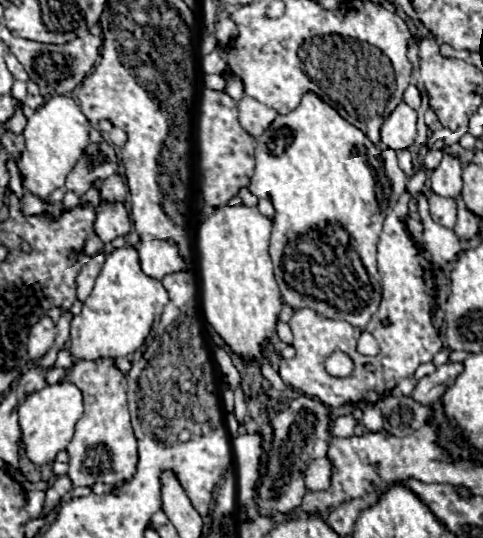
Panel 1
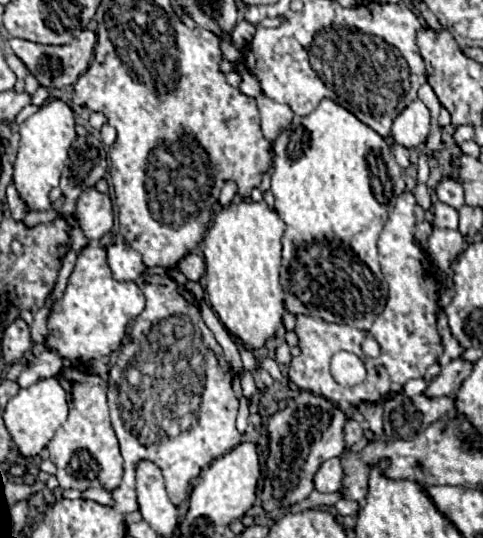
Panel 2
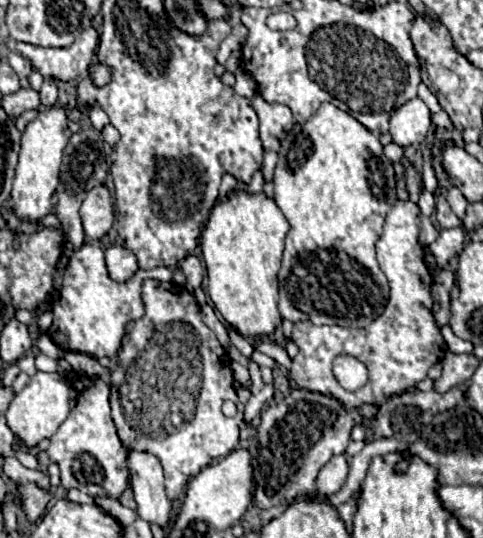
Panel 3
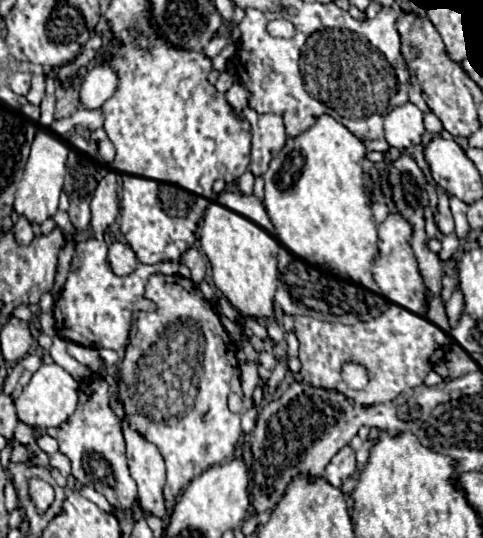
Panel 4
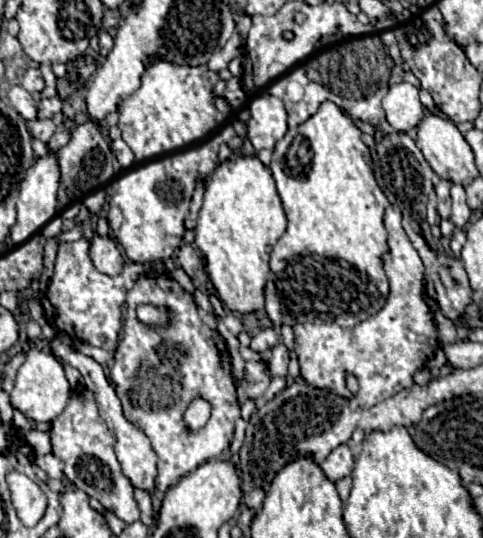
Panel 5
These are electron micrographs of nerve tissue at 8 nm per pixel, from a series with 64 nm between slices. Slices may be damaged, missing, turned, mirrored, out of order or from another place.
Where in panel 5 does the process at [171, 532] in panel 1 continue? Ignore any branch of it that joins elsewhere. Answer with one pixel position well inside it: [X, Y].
[134, 536]

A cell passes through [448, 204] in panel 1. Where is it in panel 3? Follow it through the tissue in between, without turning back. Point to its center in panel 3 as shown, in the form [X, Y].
[447, 216]

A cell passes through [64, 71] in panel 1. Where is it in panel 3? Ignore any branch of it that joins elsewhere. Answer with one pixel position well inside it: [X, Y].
[66, 64]

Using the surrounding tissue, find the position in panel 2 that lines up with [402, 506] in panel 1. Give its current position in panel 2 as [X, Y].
[406, 508]

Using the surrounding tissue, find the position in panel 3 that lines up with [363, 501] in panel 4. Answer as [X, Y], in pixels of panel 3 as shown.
[359, 508]

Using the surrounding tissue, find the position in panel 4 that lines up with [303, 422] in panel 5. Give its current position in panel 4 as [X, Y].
[308, 424]

